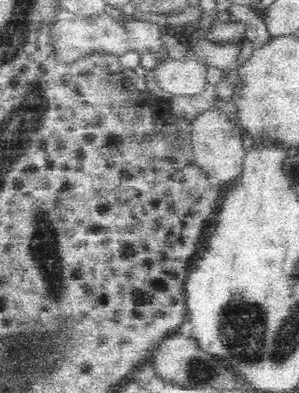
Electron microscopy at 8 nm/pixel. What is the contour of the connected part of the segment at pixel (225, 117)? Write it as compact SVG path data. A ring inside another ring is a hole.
M212 106L198 113L190 123L190 146L195 164L204 169L209 183L220 184L226 180L235 180L243 172L243 162L247 153L242 148L244 141L237 134L236 127L230 122L230 114Z

